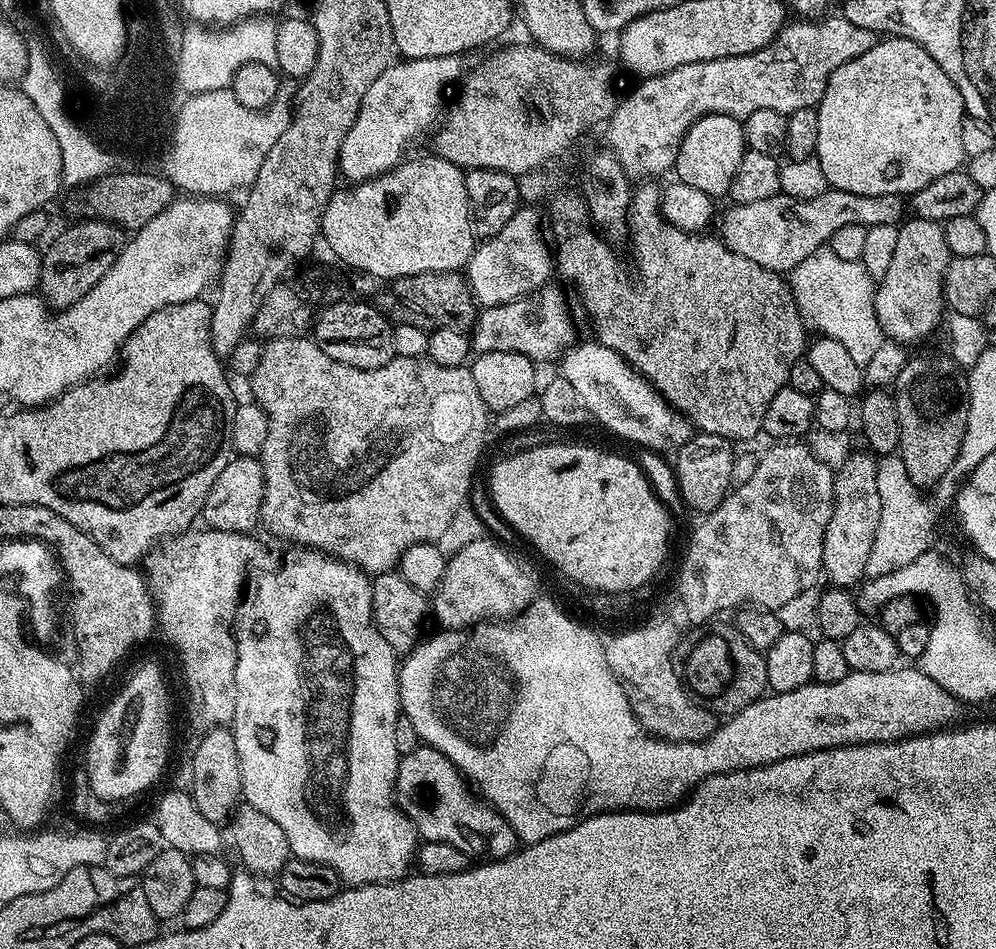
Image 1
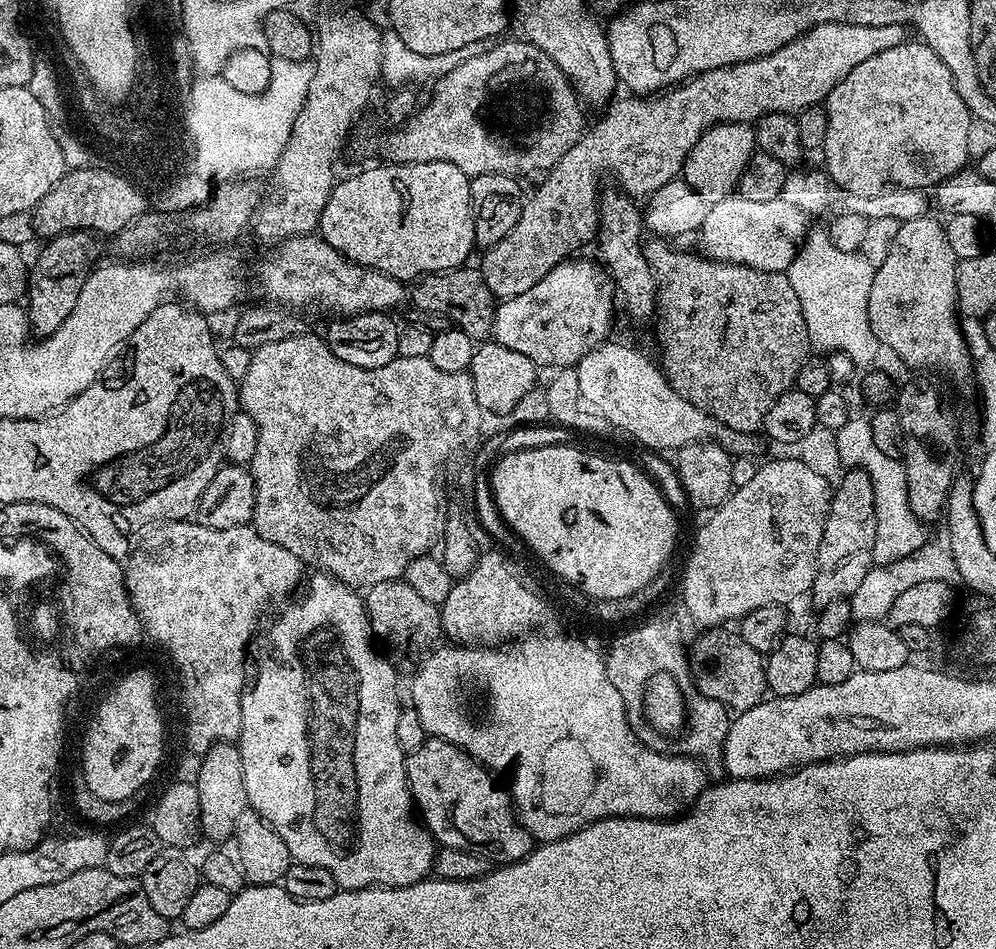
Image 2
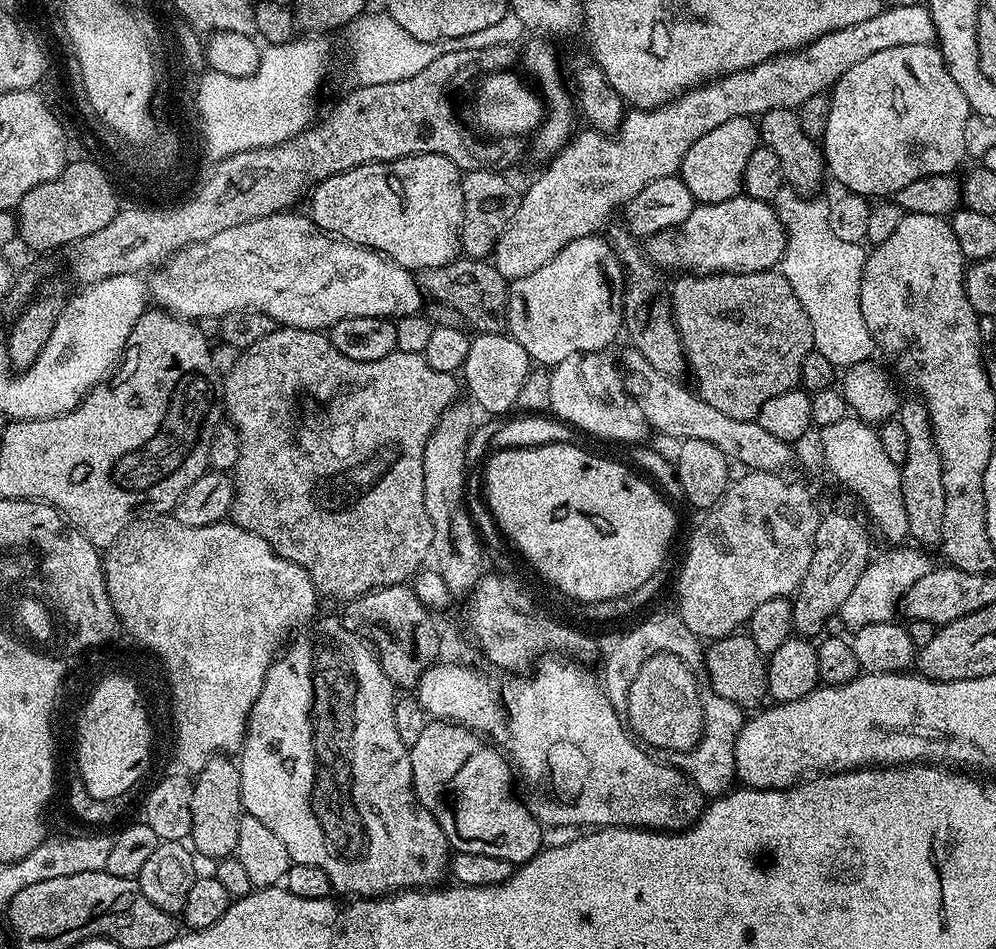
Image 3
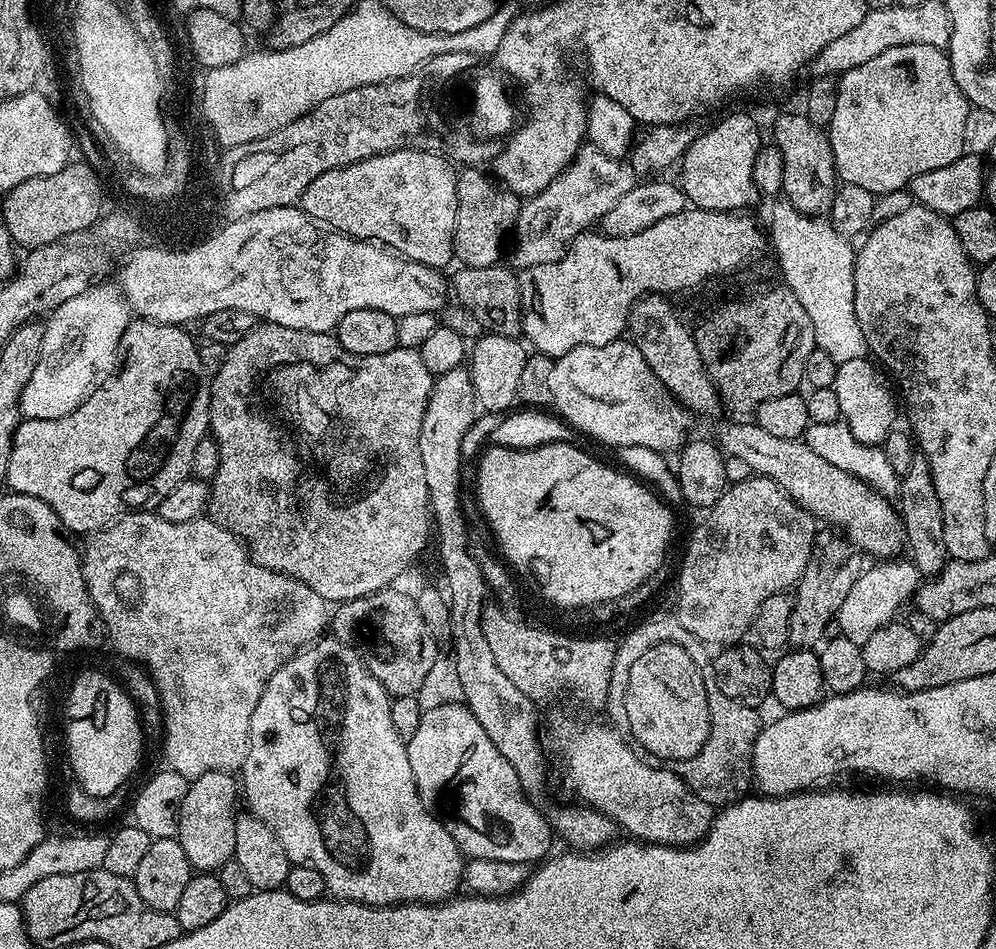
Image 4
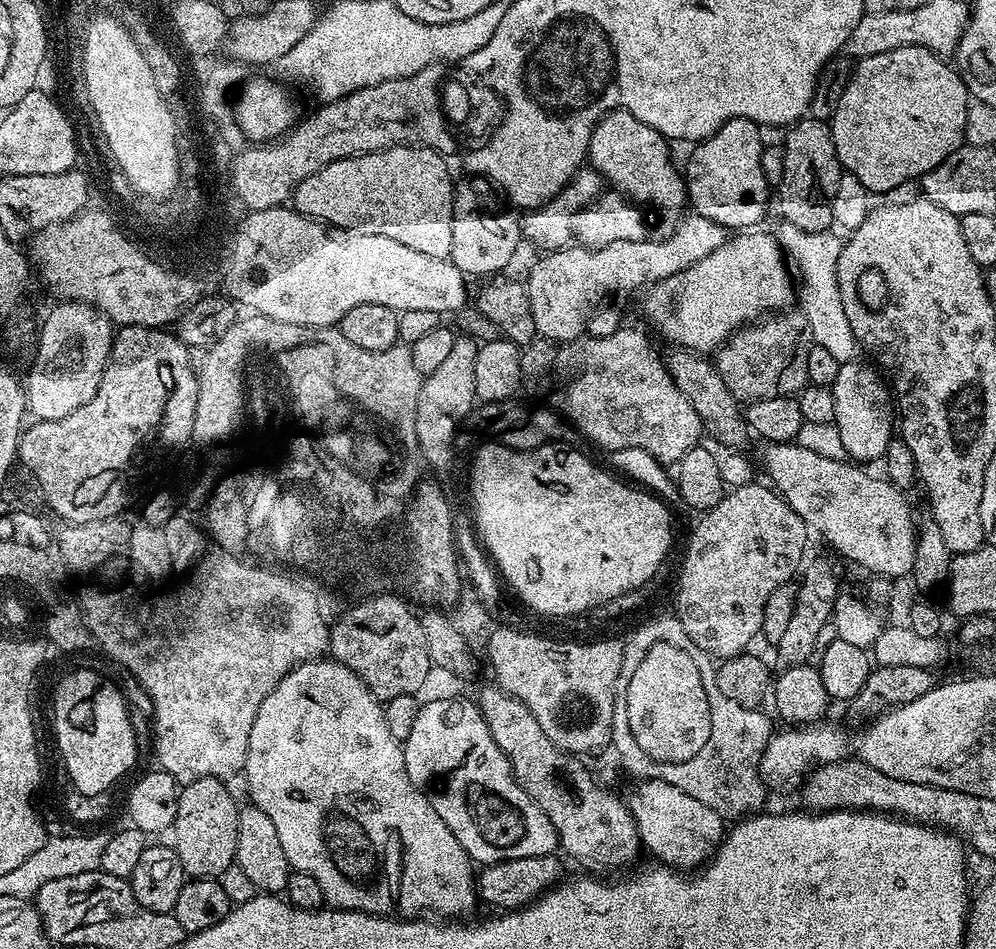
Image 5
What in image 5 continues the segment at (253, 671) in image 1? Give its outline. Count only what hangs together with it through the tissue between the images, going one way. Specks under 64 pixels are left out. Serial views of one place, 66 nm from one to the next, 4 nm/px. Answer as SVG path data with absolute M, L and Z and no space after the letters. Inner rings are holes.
M317 658L308 660L305 664L300 664L286 674L286 678L282 678L282 682L278 682L278 686L274 686L274 690L270 690L268 697L262 702L262 706L258 706L258 718L254 718L254 726L250 726L250 742L248 743L248 753L246 754L246 762L242 773L243 779L248 779L248 792L251 803L261 808L269 817L270 822L274 822L274 830L278 830L278 838L282 841L282 851L286 853L289 869L305 872L310 874L317 880L318 886L322 886L322 894L324 895L325 905L333 908L345 908L351 912L368 912L371 916L391 916L400 918L420 918L427 914L432 918L464 918L468 911L475 904L478 904L478 876L474 869L474 862L466 854L466 850L462 846L462 842L458 842L458 838L454 838L454 834L450 834L450 826L446 826L446 822L442 822L442 818L438 818L438 814L434 810L434 806L430 806L430 802L425 798L423 792L418 791L414 786L414 782L410 782L410 774L406 774L406 762L404 761L404 750L401 741L394 738L394 734L390 734L389 728L386 726L386 718L384 717L384 704L376 699L376 695L367 684L360 679L360 676L351 672L345 664L339 664L338 661L331 658Z

